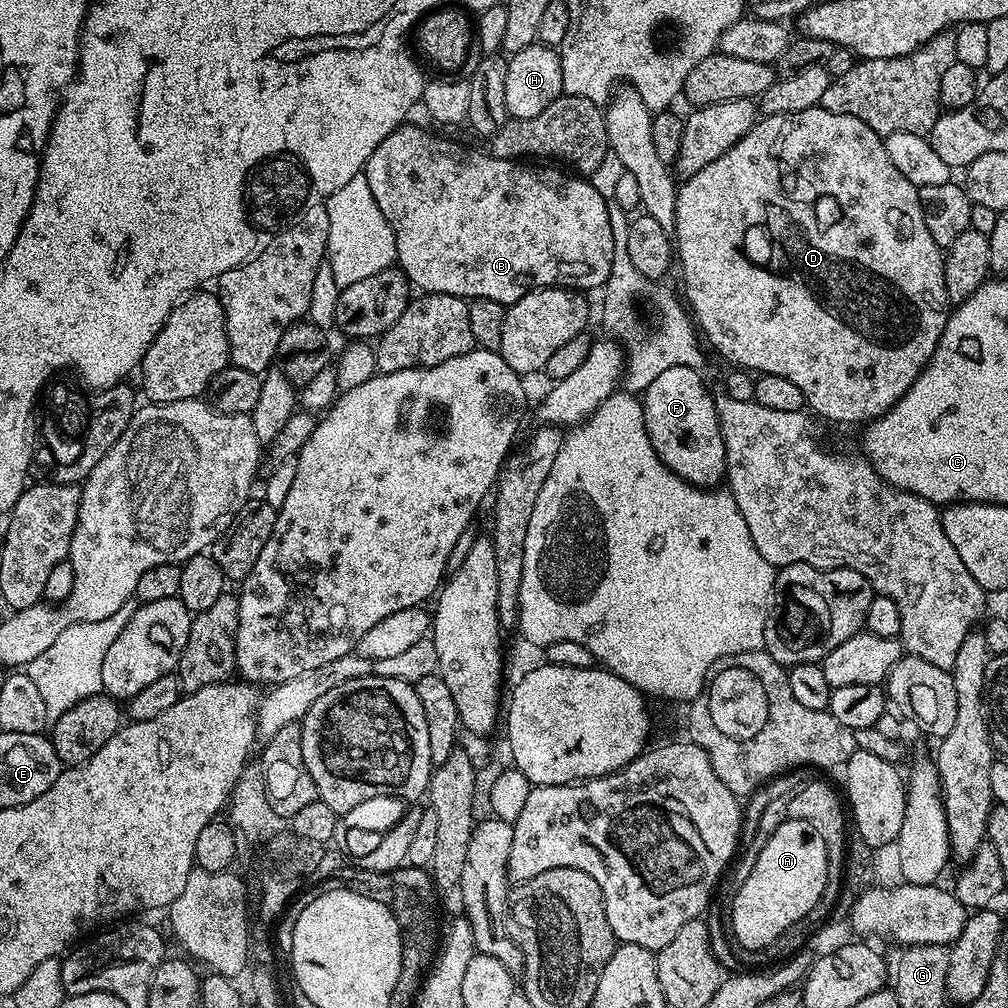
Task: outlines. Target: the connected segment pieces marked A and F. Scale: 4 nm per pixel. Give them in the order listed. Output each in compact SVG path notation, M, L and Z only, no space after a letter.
M784 820L763 843L756 860L751 861L750 874L744 877L736 897L730 901L732 932L737 945L750 950L770 946L770 942L804 920L828 884L826 842L822 842L822 834L810 822Z
M686 365L672 366L659 374L658 378L655 378L654 382L651 382L650 386L642 392L644 425L656 452L672 471L697 486L716 486L719 485L716 484L719 480L721 483L725 475L724 443L716 413L716 401L713 393L708 393L708 388L699 375L701 373L697 369Z

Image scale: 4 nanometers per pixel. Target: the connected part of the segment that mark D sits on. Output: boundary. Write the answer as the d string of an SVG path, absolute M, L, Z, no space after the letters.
M819 106L810 110L802 110L798 114L786 114L785 116L774 114L757 119L755 126L741 140L734 142L734 146L730 146L730 150L726 150L714 162L710 162L710 166L702 166L702 170L698 170L698 174L687 177L677 187L674 252L678 257L678 268L680 264L680 272L684 275L685 297L683 296L683 299L690 309L691 319L694 321L695 327L702 333L703 339L705 341L708 339L716 347L717 354L725 356L737 369L747 370L752 374L790 378L790 382L794 382L794 386L798 386L798 390L802 390L807 407L817 417L820 415L822 419L833 420L836 424L864 426L880 416L885 416L902 399L906 390L910 390L910 386L916 381L920 371L930 362L950 315L950 301L946 294L946 278L944 277L944 252L938 246L938 242L934 242L934 238L930 238L930 230L926 230L926 218L922 218L922 206L920 205L920 189L915 188L910 182L910 178L905 178L894 167L894 162L890 162L890 154L886 154L884 137L879 136L874 130L870 130L870 126L866 126L866 122L862 122L862 118L854 118L850 114L834 114Z

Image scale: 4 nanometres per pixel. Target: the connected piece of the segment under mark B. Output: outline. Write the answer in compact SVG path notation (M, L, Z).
M408 122L395 128L387 138L370 154L368 163L364 165L362 175L370 182L370 192L378 202L378 208L390 222L396 239L396 259L398 266L408 275L409 285L420 287L421 293L437 292L477 300L490 298L505 306L518 302L526 293L536 288L567 288L569 290L585 290L584 288L603 289L607 276L611 272L614 261L614 237L611 233L610 217L606 202L598 194L592 183L576 174L569 174L556 166L529 166L515 160L502 160L499 156L480 152L467 152L460 144L452 140L443 140L440 136L431 136L431 131L416 127Z

